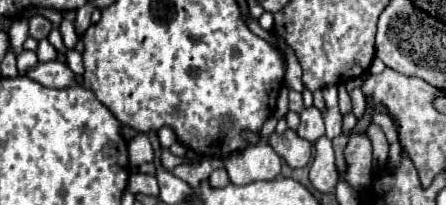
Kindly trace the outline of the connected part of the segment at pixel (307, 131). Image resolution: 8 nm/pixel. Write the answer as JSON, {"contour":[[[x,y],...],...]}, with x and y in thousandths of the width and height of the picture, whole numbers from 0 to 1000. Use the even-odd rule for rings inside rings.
{"contour":[[[706,512],[684,522],[684,532],[675,541],[675,610],[670,610],[666,649],[670,649],[670,668],[679,668],[679,678],[688,678],[688,688],[697,688],[697,698],[702,698],[706,678],[715,678],[720,659],[729,659],[724,551],[720,551]]]}

